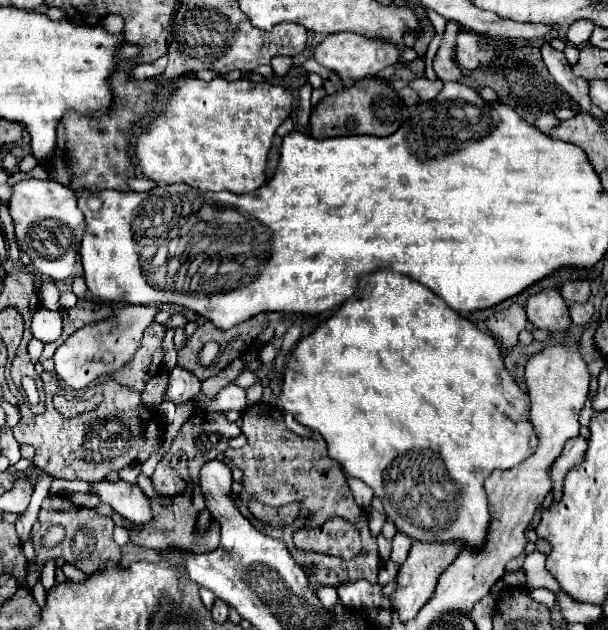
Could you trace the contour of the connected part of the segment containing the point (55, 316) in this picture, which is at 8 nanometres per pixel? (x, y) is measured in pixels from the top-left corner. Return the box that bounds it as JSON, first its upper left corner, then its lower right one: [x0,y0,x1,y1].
[31,308,63,342]

